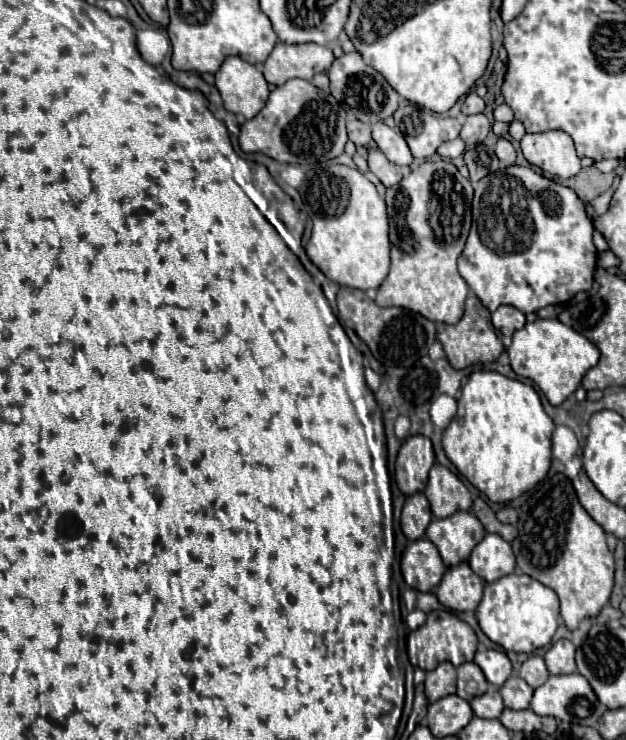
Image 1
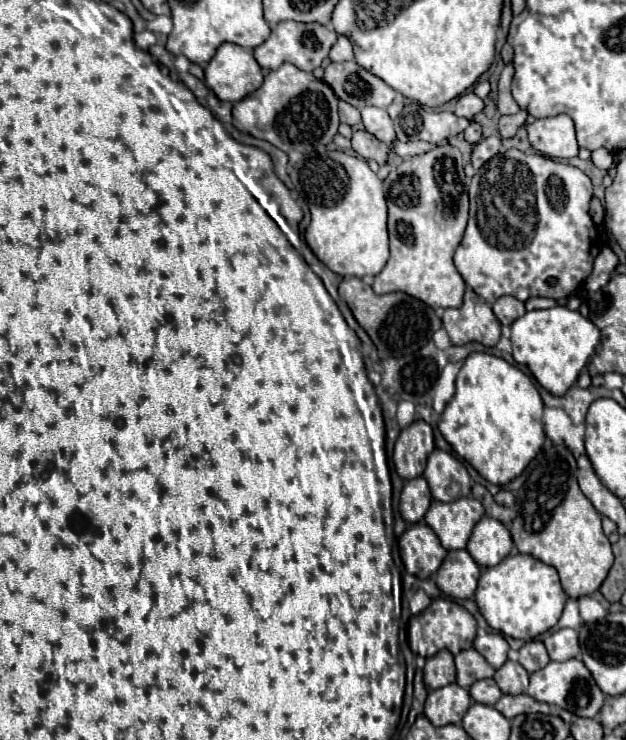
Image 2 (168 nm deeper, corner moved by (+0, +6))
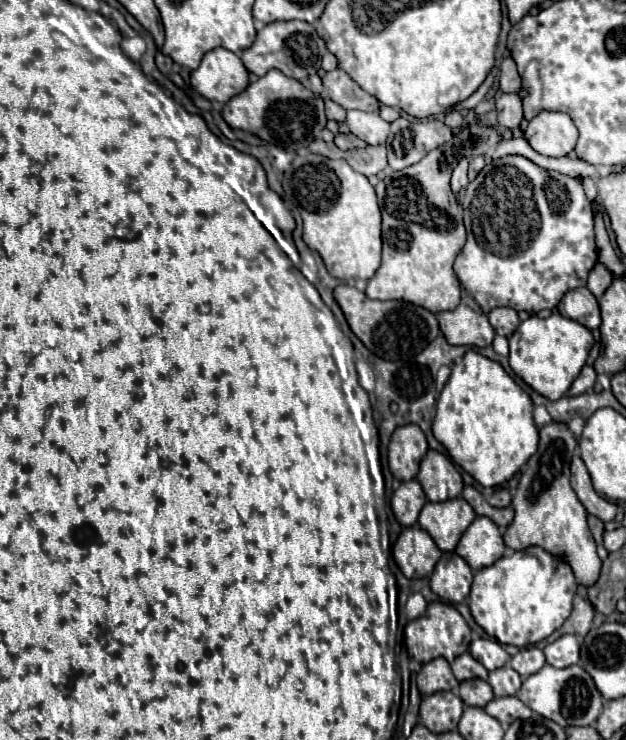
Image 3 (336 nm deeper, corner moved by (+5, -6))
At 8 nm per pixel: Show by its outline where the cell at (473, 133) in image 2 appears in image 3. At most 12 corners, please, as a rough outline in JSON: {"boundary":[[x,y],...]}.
{"boundary":[[461,158],[451,176],[451,190],[457,194],[467,186],[469,160]]}

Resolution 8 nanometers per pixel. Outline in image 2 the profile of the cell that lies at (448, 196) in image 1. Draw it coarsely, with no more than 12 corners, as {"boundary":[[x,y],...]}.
{"boundary":[[460,152],[390,170],[390,260],[374,292],[460,308]]}

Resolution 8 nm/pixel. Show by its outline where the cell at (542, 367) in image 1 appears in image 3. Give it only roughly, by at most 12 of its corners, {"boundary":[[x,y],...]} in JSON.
{"boundary":[[553,312],[509,338],[509,366],[549,400],[567,394],[593,334]]}

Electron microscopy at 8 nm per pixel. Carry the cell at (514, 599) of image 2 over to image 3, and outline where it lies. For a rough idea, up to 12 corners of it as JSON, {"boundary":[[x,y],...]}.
{"boundary":[[529,546],[477,570],[475,622],[523,648],[569,618],[569,562]]}

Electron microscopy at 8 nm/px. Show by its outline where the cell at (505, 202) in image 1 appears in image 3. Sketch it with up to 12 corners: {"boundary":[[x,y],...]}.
{"boundary":[[523,156],[467,186],[455,274],[553,310],[597,264],[581,180]]}

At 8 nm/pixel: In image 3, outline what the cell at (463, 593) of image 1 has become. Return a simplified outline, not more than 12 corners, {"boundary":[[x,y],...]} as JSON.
{"boundary":[[445,552],[431,574],[431,590],[463,602],[473,572],[457,552]]}

